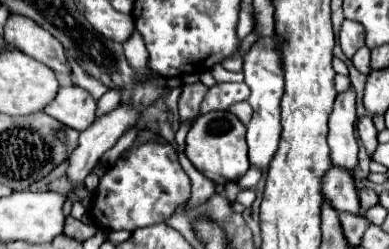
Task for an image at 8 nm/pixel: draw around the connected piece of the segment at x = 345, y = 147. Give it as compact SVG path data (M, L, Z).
M354 89L340 93L334 101L330 115L330 135L328 145L332 151L332 163L340 169L354 169L358 163L358 141L354 137L356 121L356 95Z

